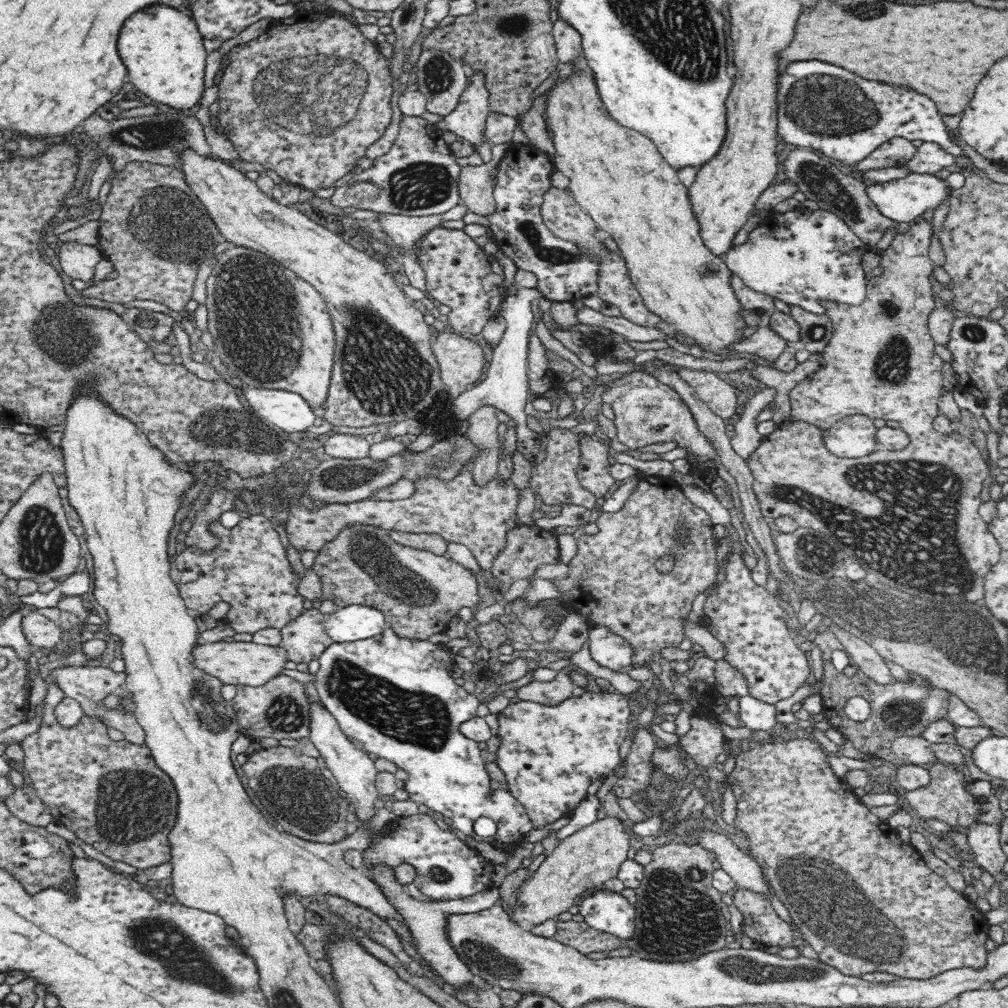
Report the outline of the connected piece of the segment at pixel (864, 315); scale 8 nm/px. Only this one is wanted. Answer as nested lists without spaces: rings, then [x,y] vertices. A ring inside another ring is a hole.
[[[920,221],[918,224],[911,226],[906,234],[899,234],[894,238],[890,247],[881,256],[882,275],[874,276],[867,282],[867,294],[862,304],[847,305],[846,303],[825,304],[827,315],[833,322],[834,332],[830,344],[824,348],[821,353],[824,358],[824,365],[819,370],[809,375],[805,380],[800,381],[796,388],[789,392],[789,401],[791,404],[791,419],[778,424],[772,434],[763,437],[760,446],[750,454],[748,466],[753,474],[753,492],[760,503],[762,515],[770,516],[777,519],[781,516],[791,516],[798,523],[799,527],[813,528],[824,532],[837,547],[841,549],[845,558],[858,562],[866,570],[869,579],[865,582],[866,586],[872,586],[874,590],[868,591],[871,594],[889,593],[889,587],[913,594],[916,598],[925,598],[930,602],[946,602],[946,604],[964,604],[964,602],[976,602],[980,598],[984,599],[984,580],[985,574],[999,561],[1001,546],[989,531],[987,522],[982,520],[979,513],[980,505],[983,503],[980,499],[980,492],[984,486],[984,481],[988,478],[989,467],[980,455],[979,448],[972,442],[968,436],[964,436],[961,429],[952,431],[950,434],[944,434],[941,430],[935,428],[933,422],[938,416],[939,398],[944,392],[942,387],[941,373],[942,358],[936,355],[935,343],[931,338],[928,330],[928,319],[932,310],[936,308],[934,294],[936,288],[932,287],[929,276],[933,274],[934,262],[931,260],[930,246],[933,240],[933,222]],[[862,414],[868,418],[882,418],[882,420],[896,420],[900,427],[908,435],[910,442],[906,448],[898,452],[876,452],[867,454],[862,458],[840,458],[830,454],[823,441],[823,430],[829,429],[837,420],[850,415]],[[848,510],[848,514],[862,514],[868,520],[840,520],[840,512]]]

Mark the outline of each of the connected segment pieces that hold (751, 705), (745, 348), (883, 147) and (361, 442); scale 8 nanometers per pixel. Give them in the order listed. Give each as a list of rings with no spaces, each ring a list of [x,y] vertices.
[[[749,695],[740,697],[738,718],[744,727],[752,731],[770,731],[778,723],[774,705],[758,701]]]
[[[767,325],[758,327],[756,332],[745,340],[740,340],[736,344],[730,344],[732,353],[750,353],[766,360],[772,364],[776,358],[787,348],[787,341],[776,334],[773,329]]]
[[[896,136],[882,143],[868,156],[853,165],[861,171],[904,167],[904,164],[916,154],[916,150],[917,147],[912,145],[911,140]]]
[[[330,433],[322,440],[327,458],[361,459],[369,456],[371,445],[362,435]]]

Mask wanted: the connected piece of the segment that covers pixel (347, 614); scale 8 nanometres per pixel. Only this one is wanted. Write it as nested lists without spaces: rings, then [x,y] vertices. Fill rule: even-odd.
[[[350,605],[326,616],[325,631],[333,642],[354,642],[384,632],[385,616],[371,606]]]

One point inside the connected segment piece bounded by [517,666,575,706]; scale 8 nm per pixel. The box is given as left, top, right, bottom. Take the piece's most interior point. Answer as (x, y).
(560, 689)

